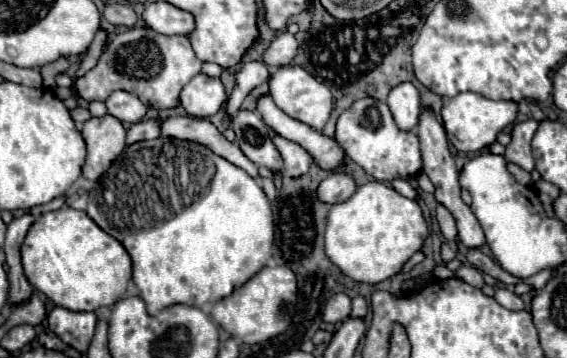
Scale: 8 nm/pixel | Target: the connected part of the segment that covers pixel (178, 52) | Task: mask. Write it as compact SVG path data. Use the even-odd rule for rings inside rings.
M131 27L115 35L97 65L87 71L77 83L77 95L85 101L105 101L113 91L127 91L137 95L147 107L173 109L179 107L181 89L201 73L201 61L193 53L193 47L183 35L161 35L149 27Z

